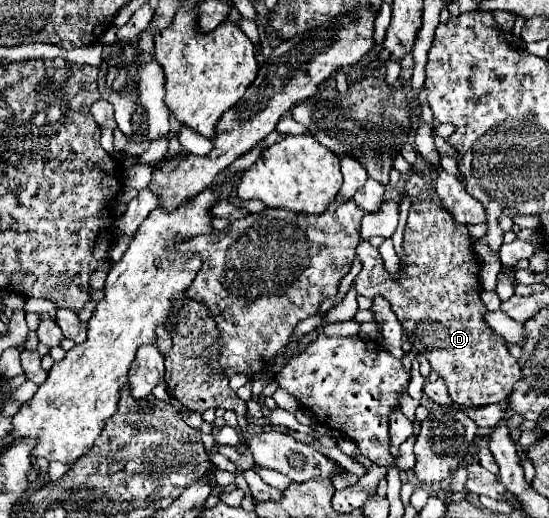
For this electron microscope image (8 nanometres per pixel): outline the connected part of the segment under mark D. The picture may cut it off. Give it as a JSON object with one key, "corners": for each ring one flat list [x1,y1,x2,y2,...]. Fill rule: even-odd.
{"corners":[[414,202,408,214,408,226,404,230,404,250,408,254,404,276,388,276,378,250,370,242,362,240,356,250,362,270,354,280,354,288,360,296,374,298,376,294,380,294,390,300,392,312,398,316,410,342,428,358,432,370,436,370,440,378,444,378,452,402,464,406,488,406,508,398,514,384,520,380,520,366,512,358,506,340,494,334,484,322,486,308,480,302,480,266,474,258,470,244,472,242,466,226,456,222,452,214,448,214,448,210,444,210,436,202]]}

